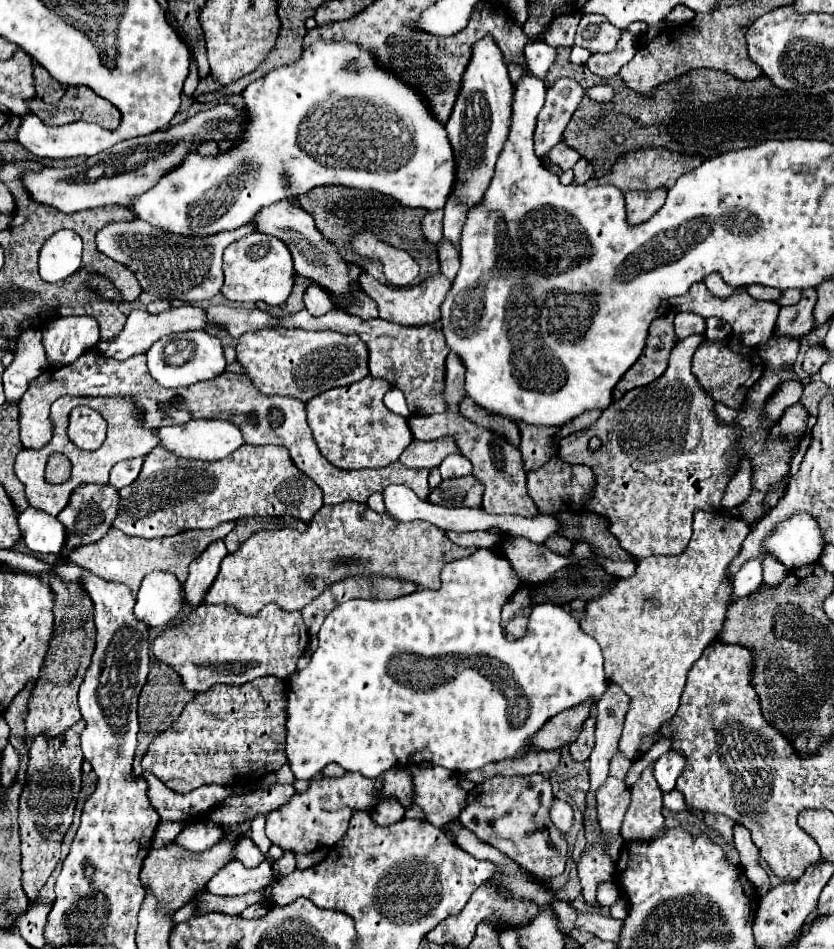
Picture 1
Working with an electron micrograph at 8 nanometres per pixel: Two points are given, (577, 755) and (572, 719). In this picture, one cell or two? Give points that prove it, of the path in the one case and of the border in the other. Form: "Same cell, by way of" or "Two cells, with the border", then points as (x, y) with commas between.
Two cells, with the border (568, 747), (578, 739), (582, 732), (584, 721), (593, 714)

